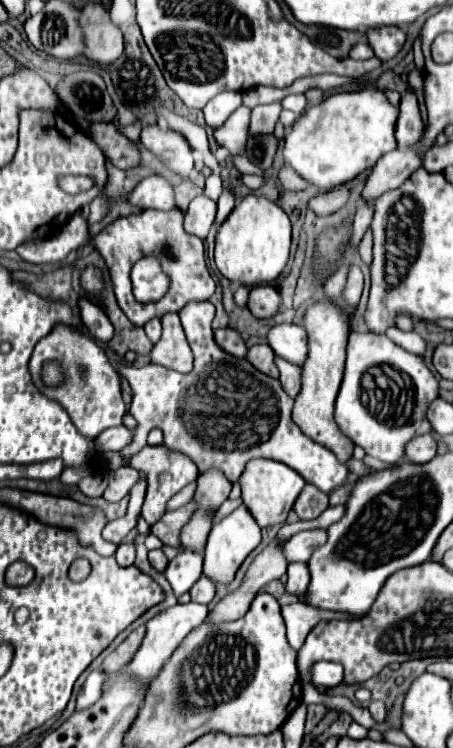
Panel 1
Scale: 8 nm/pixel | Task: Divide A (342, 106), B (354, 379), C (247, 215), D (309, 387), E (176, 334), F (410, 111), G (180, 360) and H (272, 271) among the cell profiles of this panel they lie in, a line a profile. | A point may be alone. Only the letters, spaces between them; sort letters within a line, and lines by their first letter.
A
B
C H
D
E G
F

